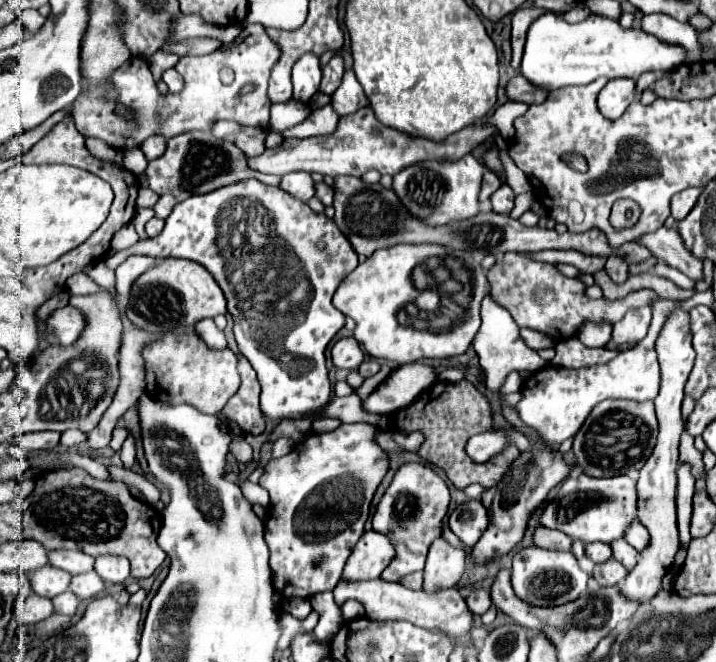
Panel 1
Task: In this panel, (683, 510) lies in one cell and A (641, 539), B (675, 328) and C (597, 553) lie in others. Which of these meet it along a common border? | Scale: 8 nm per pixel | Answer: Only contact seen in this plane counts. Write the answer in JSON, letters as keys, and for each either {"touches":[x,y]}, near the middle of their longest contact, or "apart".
{"A":"apart","B":{"touches":[675,506]},"C":"apart"}

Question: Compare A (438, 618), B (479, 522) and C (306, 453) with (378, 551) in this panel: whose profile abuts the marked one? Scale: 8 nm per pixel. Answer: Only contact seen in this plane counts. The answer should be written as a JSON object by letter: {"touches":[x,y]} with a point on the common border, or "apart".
{"A":{"touches":[360,579]},"B":"apart","C":{"touches":[350,554]}}

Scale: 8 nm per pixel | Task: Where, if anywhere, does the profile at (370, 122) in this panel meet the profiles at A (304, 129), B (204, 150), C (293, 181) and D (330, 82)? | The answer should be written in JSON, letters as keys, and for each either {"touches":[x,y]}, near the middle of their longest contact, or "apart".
{"A":{"touches":[315,136]},"B":{"touches":[259,171]},"C":{"touches":[295,171]},"D":"apart"}

